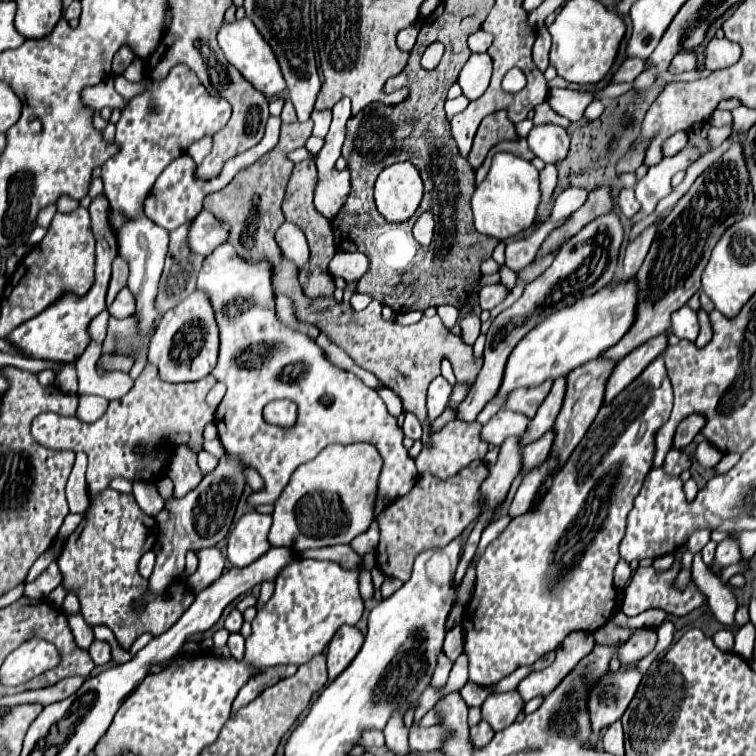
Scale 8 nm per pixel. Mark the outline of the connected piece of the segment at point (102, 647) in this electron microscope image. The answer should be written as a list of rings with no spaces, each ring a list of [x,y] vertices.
[[[94,640],[88,652],[90,656],[92,656],[92,660],[94,660],[96,666],[108,664],[108,662],[110,662],[110,644],[108,644],[108,642]]]

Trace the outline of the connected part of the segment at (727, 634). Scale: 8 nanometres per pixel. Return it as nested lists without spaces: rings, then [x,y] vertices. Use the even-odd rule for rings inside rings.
[[[726,628],[716,632],[713,641],[720,650],[731,652],[734,647],[734,634]]]

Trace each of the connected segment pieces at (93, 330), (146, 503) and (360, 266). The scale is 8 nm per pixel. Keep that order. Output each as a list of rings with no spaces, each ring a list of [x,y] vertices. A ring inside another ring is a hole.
[[[104,310],[104,312],[100,312],[92,322],[90,322],[90,328],[88,328],[88,332],[90,332],[90,336],[92,336],[92,342],[102,342],[104,340],[104,336],[106,336],[106,324],[108,324],[108,312]]]
[[[144,481],[133,482],[132,494],[145,514],[155,517],[162,510],[162,498],[156,492],[154,483]]]
[[[338,252],[330,262],[330,274],[340,276],[346,282],[358,282],[368,272],[368,256],[356,256],[360,252]]]

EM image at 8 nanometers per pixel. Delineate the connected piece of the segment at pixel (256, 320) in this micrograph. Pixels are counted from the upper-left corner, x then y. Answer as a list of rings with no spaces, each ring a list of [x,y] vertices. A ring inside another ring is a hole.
[[[224,242],[220,248],[216,248],[210,256],[204,258],[196,290],[204,292],[214,308],[218,330],[220,330],[220,356],[218,364],[212,370],[212,376],[218,382],[224,382],[228,386],[226,396],[222,398],[218,410],[216,410],[216,426],[220,434],[220,442],[234,460],[242,462],[244,466],[252,466],[258,470],[258,474],[264,480],[264,488],[258,492],[252,492],[248,496],[248,504],[260,506],[260,504],[274,504],[282,490],[286,488],[292,472],[312,460],[322,448],[328,444],[352,444],[352,442],[370,442],[378,444],[378,452],[384,460],[378,488],[376,488],[376,502],[380,498],[396,500],[398,496],[404,496],[412,490],[418,472],[414,466],[414,460],[408,456],[408,450],[404,448],[404,432],[398,426],[398,420],[386,410],[386,404],[378,396],[376,390],[368,388],[360,378],[356,378],[352,372],[340,370],[332,366],[324,352],[316,346],[314,340],[300,332],[292,332],[290,328],[282,326],[274,316],[274,292],[272,292],[272,280],[270,280],[270,264],[248,264],[242,260],[236,250]],[[276,398],[288,398],[298,406],[298,418],[294,426],[274,426],[268,424],[262,418],[262,408],[276,400]]]

